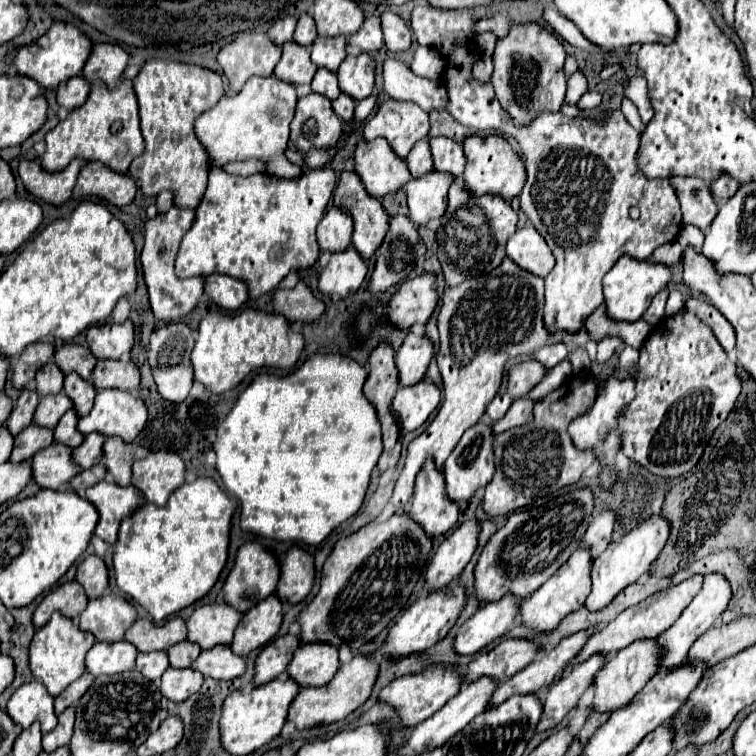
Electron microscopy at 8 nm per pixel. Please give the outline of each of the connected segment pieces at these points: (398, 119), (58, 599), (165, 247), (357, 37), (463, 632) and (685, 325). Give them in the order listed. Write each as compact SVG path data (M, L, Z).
M388 100L388 102L382 102L378 106L378 110L370 116L370 120L366 120L364 128L362 128L362 134L366 140L374 140L378 136L386 138L388 144L392 146L394 154L398 158L406 158L408 152L412 150L412 146L418 142L418 140L424 140L428 138L428 128L430 128L430 122L428 122L428 114L424 110L420 110L420 106L414 106L414 102L398 102L398 100Z
M66 582L54 588L50 594L46 594L46 598L40 602L40 606L32 616L32 624L36 630L42 628L52 616L52 612L56 610L62 612L66 618L76 620L82 614L86 604L88 604L88 598L84 594L84 588L78 582Z
M172 206L166 214L158 214L156 218L148 220L144 226L146 232L144 232L144 248L140 254L140 264L142 264L142 274L148 288L150 308L158 322L176 322L178 318L186 316L202 296L202 290L204 290L202 276L180 280L174 274L174 260L176 260L180 240L188 232L192 222L194 222L194 210Z
M376 14L366 16L362 28L350 36L348 40L350 46L358 46L364 52L372 52L372 50L380 50L384 46L382 34L380 34L380 18Z
M504 598L504 602L492 602L492 606L480 606L472 618L468 618L454 636L454 652L460 656L476 654L492 640L500 638L516 622L516 598Z
M682 308L678 314L664 318L640 348L640 358L636 362L636 398L620 416L620 430L624 434L622 452L656 476L688 476L700 462L702 452L708 446L714 430L732 412L740 390L742 382L736 376L736 366L728 360L710 326Z

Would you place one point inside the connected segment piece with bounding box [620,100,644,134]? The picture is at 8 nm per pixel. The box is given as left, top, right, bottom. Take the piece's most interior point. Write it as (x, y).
(628, 110)

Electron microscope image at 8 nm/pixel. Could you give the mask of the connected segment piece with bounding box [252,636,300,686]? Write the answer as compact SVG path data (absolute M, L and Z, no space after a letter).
M282 636L262 648L254 664L252 686L262 686L274 678L278 678L292 660L294 650L300 646L296 636Z

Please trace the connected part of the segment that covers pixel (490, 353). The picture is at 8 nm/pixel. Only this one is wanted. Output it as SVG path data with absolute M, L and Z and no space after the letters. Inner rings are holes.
M504 258L502 264L486 276L470 278L444 290L444 300L438 312L440 346L436 352L436 364L446 386L444 402L430 426L408 446L404 470L390 498L396 512L410 504L414 496L414 480L424 462L432 458L436 468L442 470L462 434L482 418L484 406L500 388L506 360L530 356L540 346L556 342L556 338L548 338L548 330L544 330L544 324L540 322L542 306L544 280L520 270L510 258Z

